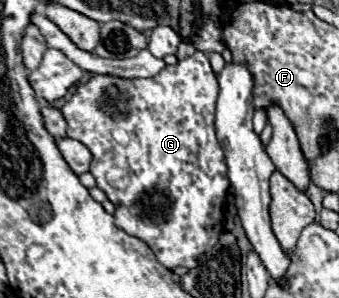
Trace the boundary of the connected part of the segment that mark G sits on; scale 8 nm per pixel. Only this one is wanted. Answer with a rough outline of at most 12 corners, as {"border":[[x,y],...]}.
{"border":[[196,52],[62,108],[116,224],[170,270],[222,232],[218,80]]}

